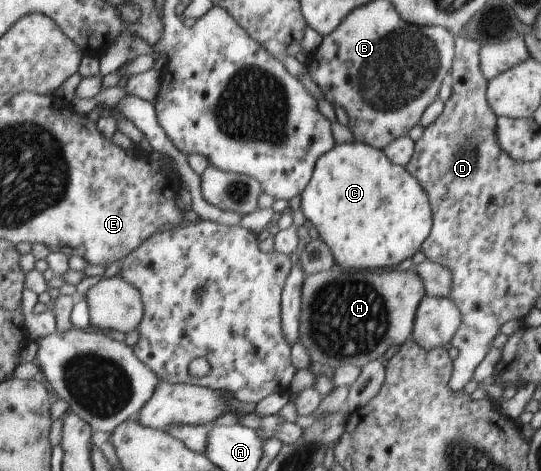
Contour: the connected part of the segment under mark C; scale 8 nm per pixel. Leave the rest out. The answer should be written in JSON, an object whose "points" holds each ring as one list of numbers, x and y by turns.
{"points":[[357,140,345,144,336,144,329,152,322,154,315,162,313,174,305,187,305,190,300,194,301,212,305,215,308,222,308,226,313,226,318,234,319,239,325,241,325,244,331,250,334,262,337,263,340,268,344,270,355,270,355,268,361,268,361,271,367,270,367,268,389,268,389,266,398,266,403,260,407,258,413,258,415,254,421,248,421,244,427,240,429,233,432,229,432,210,428,198,428,194,425,194,425,190,420,185,420,182,412,175,403,165,393,164,385,153,378,148,363,144]]}

